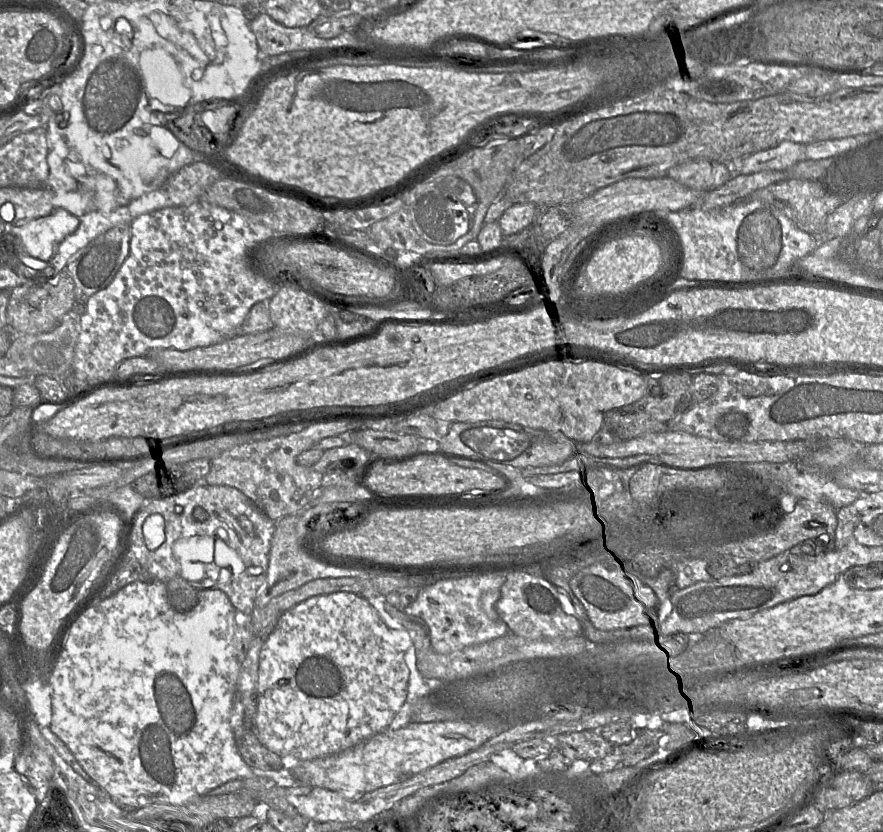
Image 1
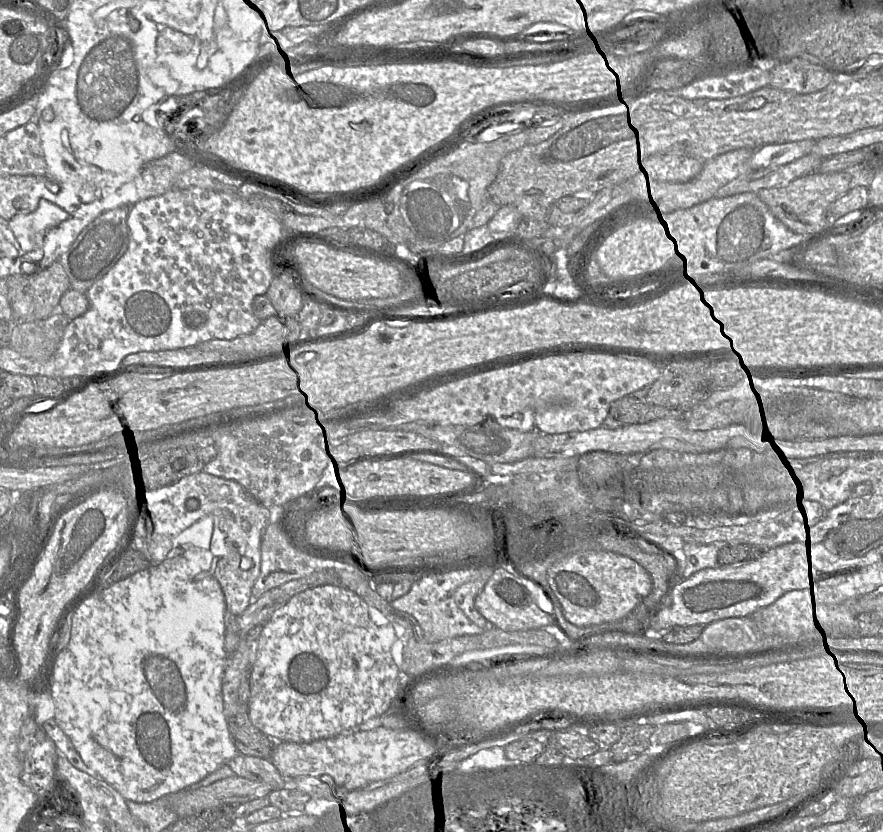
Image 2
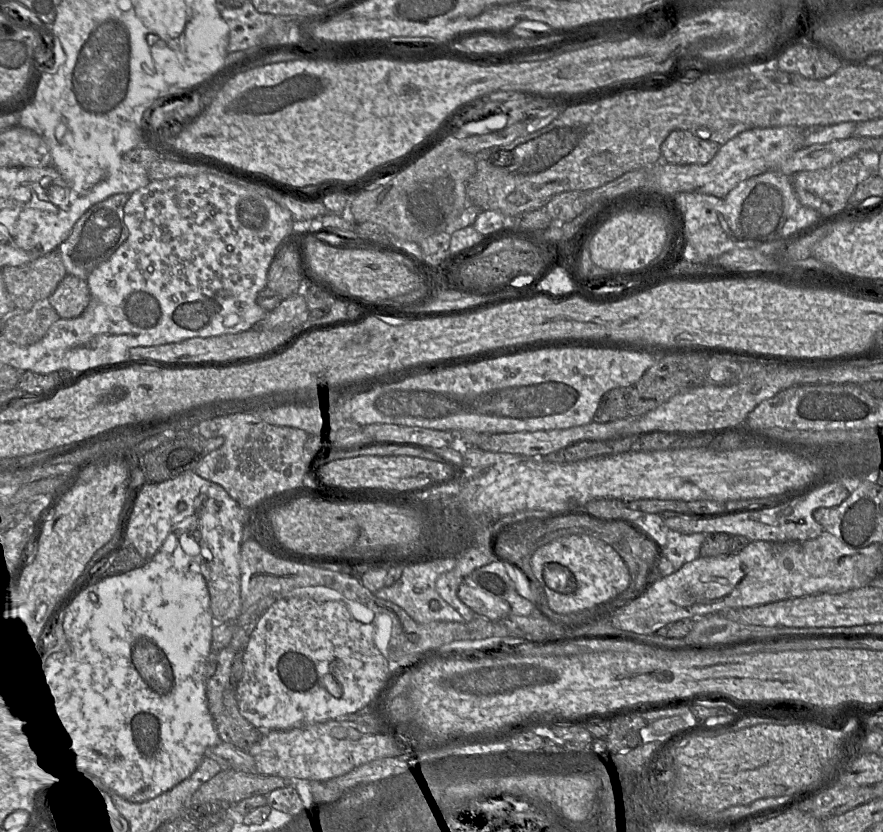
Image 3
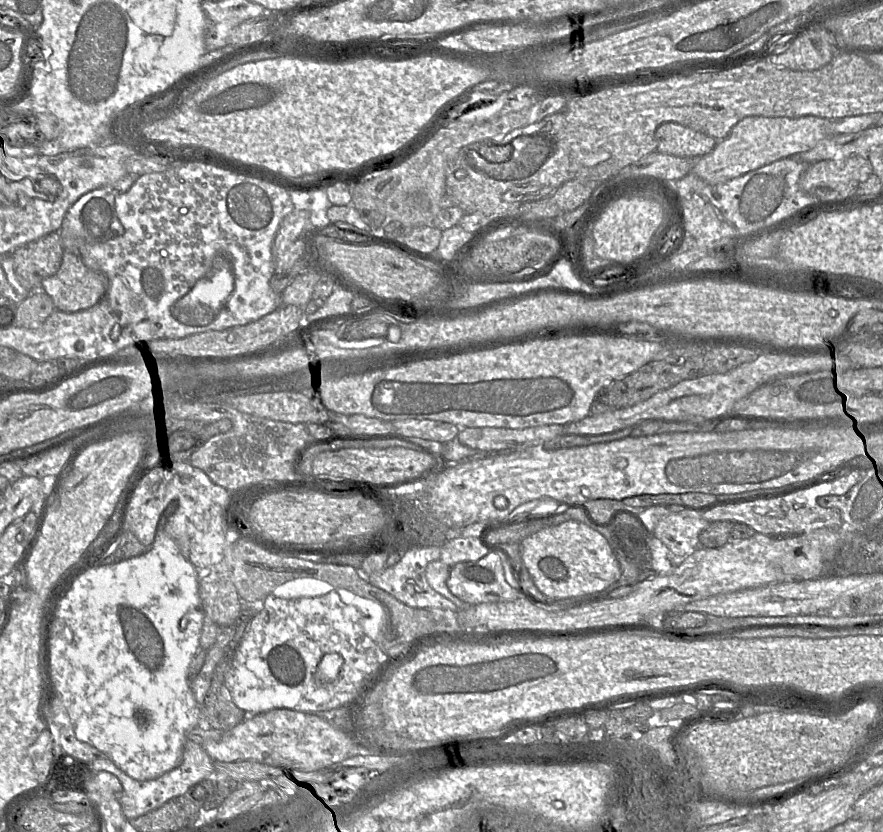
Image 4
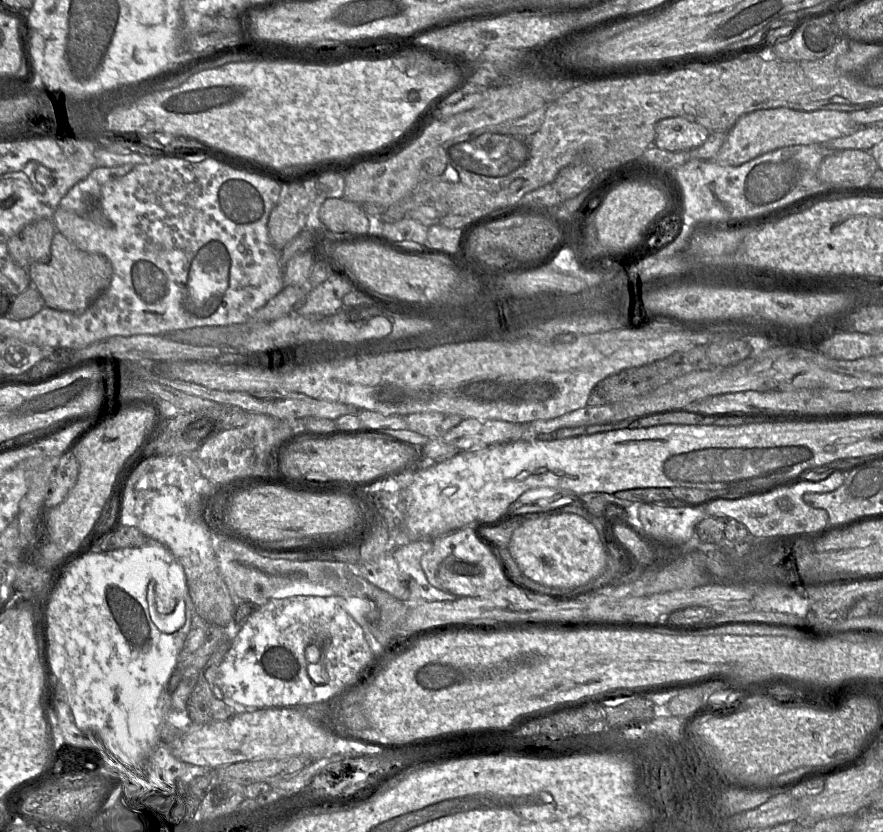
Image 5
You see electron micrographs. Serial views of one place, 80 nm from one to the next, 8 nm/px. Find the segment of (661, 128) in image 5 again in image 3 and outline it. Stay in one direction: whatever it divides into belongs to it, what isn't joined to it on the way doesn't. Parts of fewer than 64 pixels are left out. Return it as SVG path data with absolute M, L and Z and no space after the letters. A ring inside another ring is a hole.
M686 130L672 131L661 145L662 160L675 165L707 164L713 159L720 145L702 140Z

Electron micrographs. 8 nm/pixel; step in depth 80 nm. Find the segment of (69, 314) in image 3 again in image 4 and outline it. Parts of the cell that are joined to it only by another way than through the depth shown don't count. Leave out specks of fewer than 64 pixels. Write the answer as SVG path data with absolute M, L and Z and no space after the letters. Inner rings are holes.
M64 250L58 271L42 280L41 289L52 299L56 310L79 312L91 308L105 295L108 279L105 274L88 268L75 253Z

